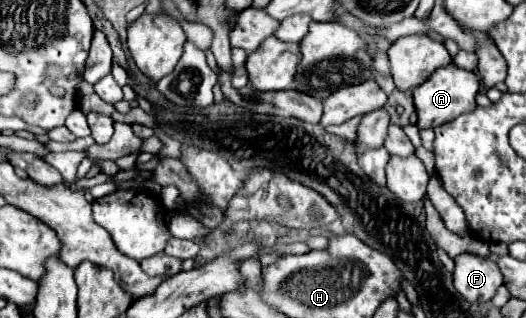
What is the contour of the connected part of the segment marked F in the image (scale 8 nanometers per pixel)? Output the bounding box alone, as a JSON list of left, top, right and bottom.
[453,254,503,302]

